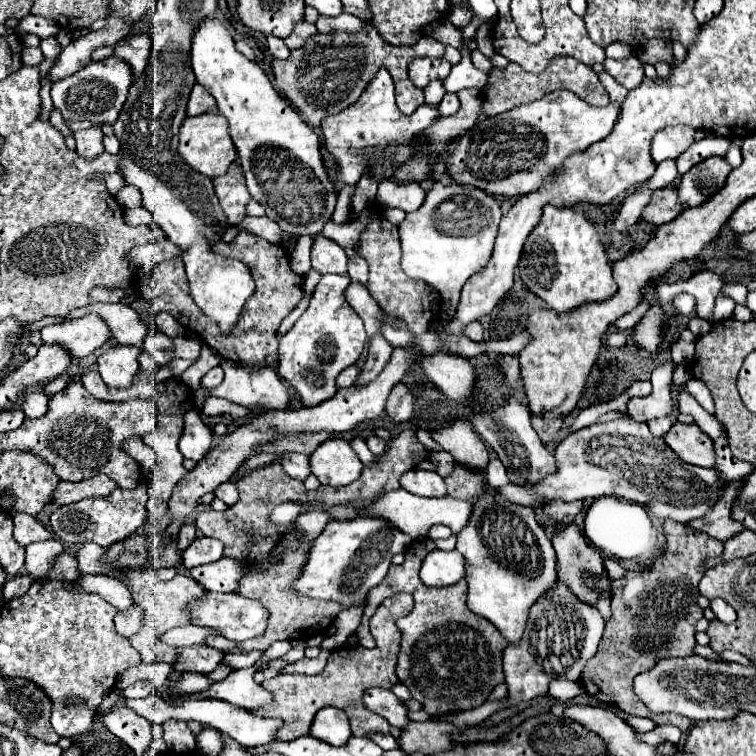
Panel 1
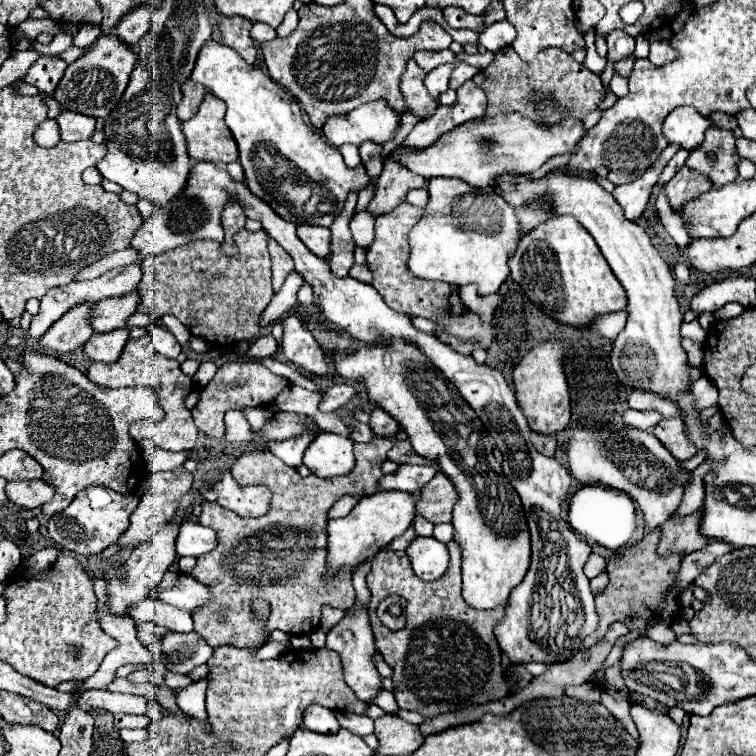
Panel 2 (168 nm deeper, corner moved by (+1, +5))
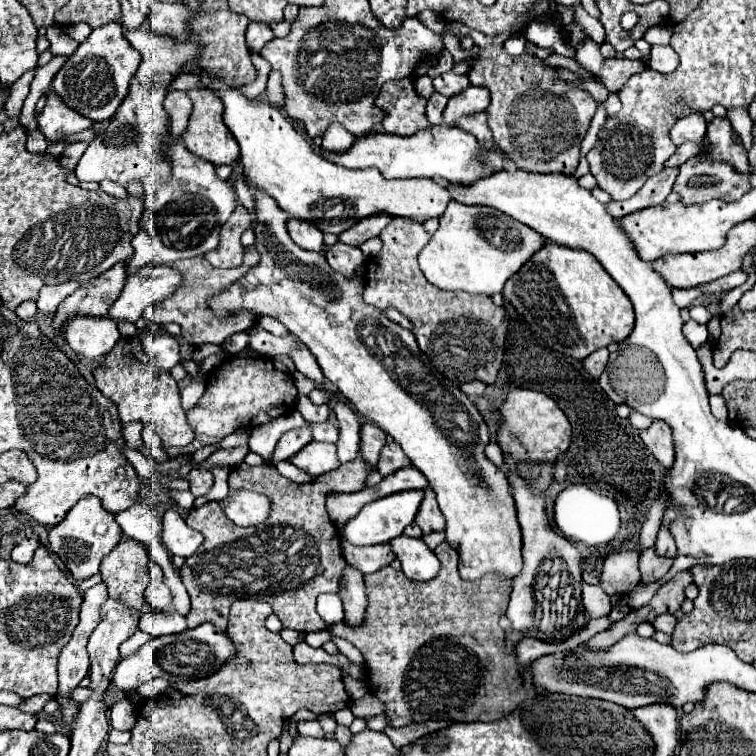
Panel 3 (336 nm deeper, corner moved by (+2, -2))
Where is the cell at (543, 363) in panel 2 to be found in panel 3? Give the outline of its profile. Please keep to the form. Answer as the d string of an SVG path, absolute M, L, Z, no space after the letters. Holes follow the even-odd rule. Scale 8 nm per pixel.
M516 387L508 393L506 401L500 407L504 425L498 429L498 445L506 455L512 455L514 461L556 461L572 441L572 427L564 411L554 399L542 391Z

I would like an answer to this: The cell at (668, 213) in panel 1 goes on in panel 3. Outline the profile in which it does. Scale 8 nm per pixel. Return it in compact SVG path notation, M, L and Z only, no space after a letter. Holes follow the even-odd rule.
M698 159L686 161L674 183L674 193L688 205L706 203L710 199L734 201L748 189L748 175L738 175L732 167L726 167L726 163L706 163Z

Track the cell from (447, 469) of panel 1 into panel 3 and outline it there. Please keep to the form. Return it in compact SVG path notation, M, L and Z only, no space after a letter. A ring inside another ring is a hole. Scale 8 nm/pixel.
M388 443L382 453L380 453L380 461L378 461L378 471L382 475L390 475L402 467L410 467L410 459L406 459L404 451L398 447L398 443Z

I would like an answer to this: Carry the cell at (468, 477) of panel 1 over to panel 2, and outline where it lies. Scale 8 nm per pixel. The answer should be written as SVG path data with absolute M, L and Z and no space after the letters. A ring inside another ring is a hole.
M437 472L435 478L421 490L421 496L417 502L417 514L421 514L433 524L449 522L451 506L455 502L457 502L455 486L443 472Z

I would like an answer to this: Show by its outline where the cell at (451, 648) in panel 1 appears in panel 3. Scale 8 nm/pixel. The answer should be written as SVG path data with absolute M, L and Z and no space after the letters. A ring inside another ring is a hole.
M446 541L433 551L440 560L441 568L438 575L430 581L410 581L402 571L396 571L392 567L364 575L368 597L366 623L362 623L360 629L330 625L330 631L336 637L344 637L362 651L372 683L370 691L386 703L384 715L392 727L404 727L430 719L498 721L512 713L522 701L534 697L534 687L526 669L524 679L520 679L522 667L516 663L516 657L504 653L504 631L498 625L498 619L508 607L510 583L492 583L494 579L466 583L458 575L458 553ZM449 557L454 557L453 567L444 565Z

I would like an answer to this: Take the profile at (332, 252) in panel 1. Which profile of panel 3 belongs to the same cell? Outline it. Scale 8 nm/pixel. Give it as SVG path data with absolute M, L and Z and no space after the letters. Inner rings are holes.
M288 217L288 233L290 233L292 241L296 245L300 245L302 249L316 251L316 253L320 253L324 249L324 241L322 241L324 235L322 235L322 231L318 231L310 223L302 223L302 219L290 219Z

